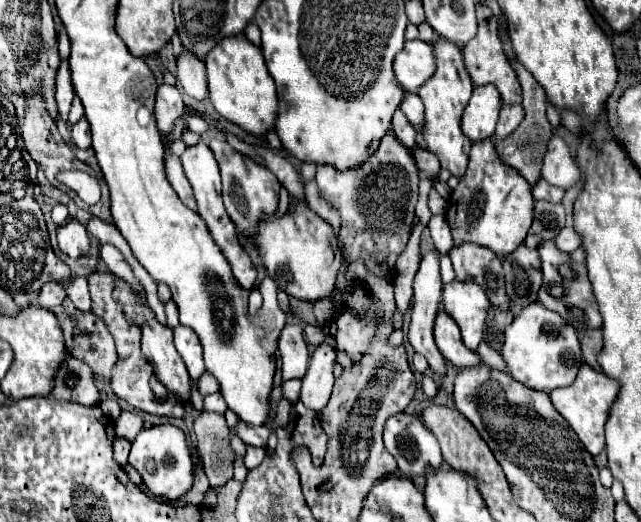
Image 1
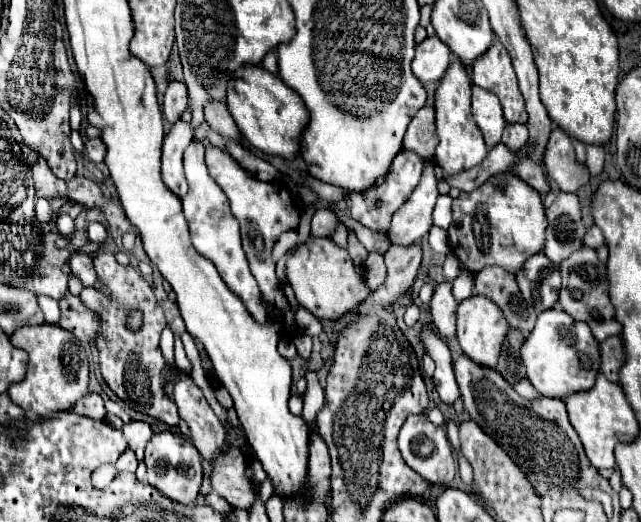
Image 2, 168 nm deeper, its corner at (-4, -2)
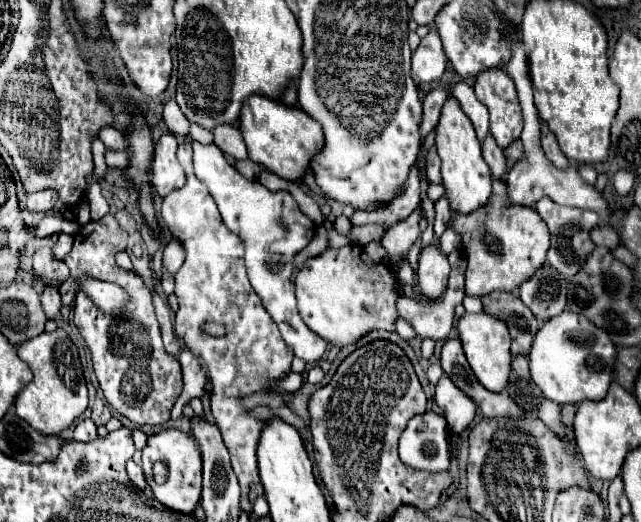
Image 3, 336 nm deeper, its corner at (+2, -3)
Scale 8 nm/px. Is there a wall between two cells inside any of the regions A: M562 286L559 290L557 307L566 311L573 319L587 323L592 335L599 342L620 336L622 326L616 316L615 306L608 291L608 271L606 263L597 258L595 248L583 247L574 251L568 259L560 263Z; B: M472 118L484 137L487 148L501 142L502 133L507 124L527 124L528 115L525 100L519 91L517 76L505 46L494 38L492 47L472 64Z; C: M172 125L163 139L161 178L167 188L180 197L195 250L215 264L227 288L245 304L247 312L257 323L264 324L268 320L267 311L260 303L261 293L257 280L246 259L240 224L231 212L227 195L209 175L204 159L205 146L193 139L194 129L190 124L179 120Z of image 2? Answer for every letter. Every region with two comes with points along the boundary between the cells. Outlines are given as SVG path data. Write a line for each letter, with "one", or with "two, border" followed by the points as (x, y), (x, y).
A: one
B: two, border (473, 85), (489, 90), (496, 96), (504, 120), (507, 123)
C: two, border (192, 138), (182, 154), (182, 169), (187, 181), (187, 189), (180, 198)

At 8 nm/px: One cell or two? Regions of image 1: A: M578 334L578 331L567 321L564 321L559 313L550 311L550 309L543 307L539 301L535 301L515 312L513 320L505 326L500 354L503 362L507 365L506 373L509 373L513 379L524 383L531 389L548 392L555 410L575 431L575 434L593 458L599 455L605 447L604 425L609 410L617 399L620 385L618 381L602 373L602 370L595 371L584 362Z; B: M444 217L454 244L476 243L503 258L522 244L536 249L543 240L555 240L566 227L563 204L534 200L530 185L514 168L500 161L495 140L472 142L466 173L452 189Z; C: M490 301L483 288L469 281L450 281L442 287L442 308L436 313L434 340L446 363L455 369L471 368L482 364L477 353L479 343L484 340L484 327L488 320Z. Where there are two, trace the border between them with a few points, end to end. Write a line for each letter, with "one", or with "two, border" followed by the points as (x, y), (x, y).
A: two, border (584, 362), (568, 385), (553, 388), (548, 392)
B: two, border (534, 200), (533, 218), (523, 240), (524, 243)
C: two, border (442, 307), (457, 325), (462, 341), (469, 348), (475, 350)

